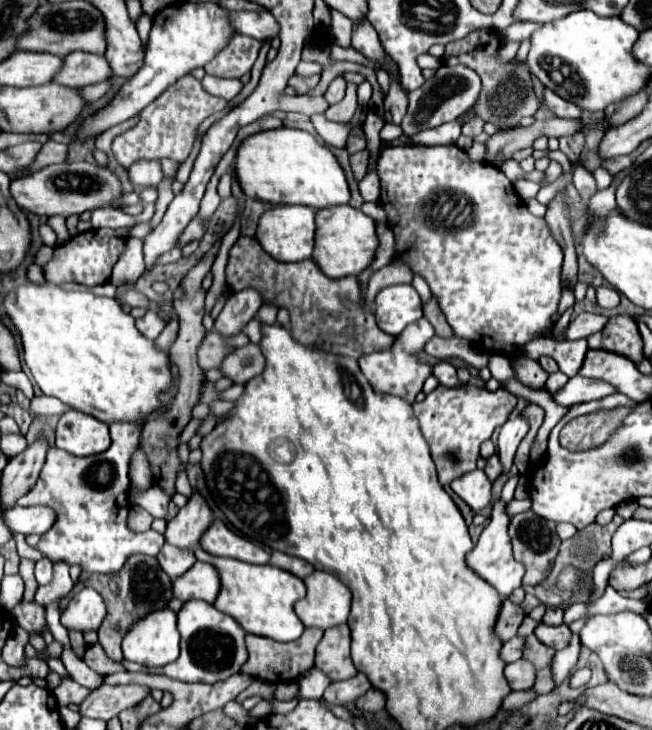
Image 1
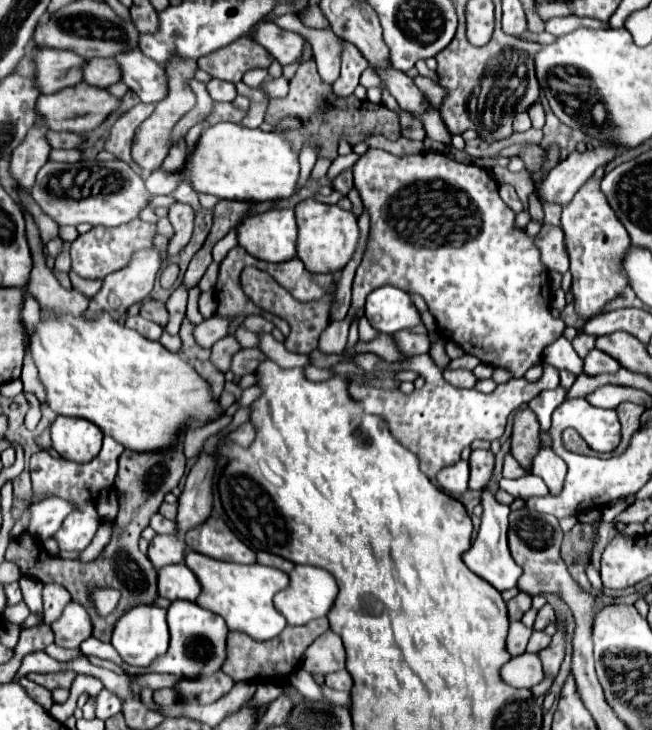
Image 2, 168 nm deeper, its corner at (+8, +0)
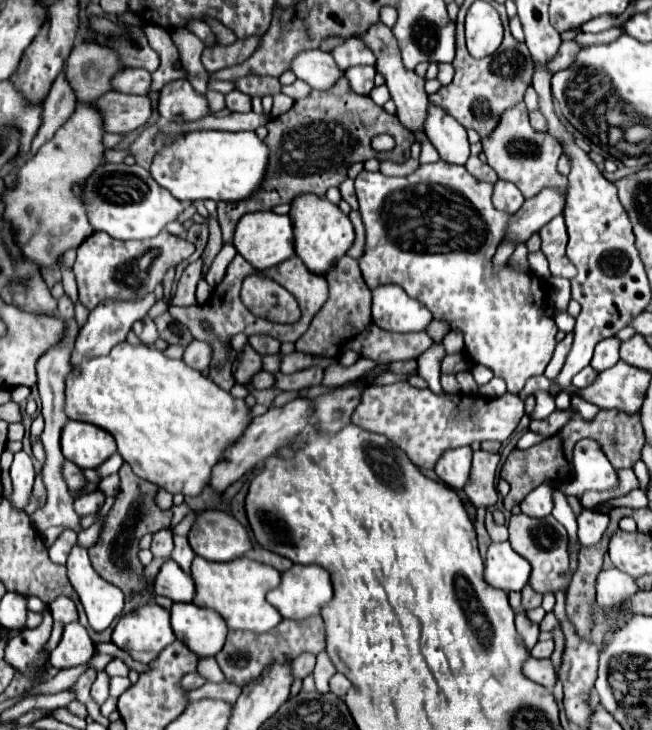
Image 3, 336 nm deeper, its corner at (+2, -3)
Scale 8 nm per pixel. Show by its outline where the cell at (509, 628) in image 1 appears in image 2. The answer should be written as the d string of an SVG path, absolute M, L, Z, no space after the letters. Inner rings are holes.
M518 593L514 599L510 599L506 605L508 605L508 619L510 621L520 621L522 615L530 609L530 603L532 603L532 597L526 595L526 593Z

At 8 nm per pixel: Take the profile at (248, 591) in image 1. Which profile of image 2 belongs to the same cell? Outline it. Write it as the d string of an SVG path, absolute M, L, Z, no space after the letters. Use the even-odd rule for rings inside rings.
M188 551L184 563L194 571L202 585L202 595L196 599L196 603L204 609L210 609L212 613L218 613L230 631L242 631L250 635L256 641L268 641L274 639L286 629L286 619L282 613L276 611L272 599L278 591L282 591L290 579L284 571L278 571L274 567L264 567L260 563L254 565L240 565L240 563L228 563L218 561L212 557L204 557L202 553Z

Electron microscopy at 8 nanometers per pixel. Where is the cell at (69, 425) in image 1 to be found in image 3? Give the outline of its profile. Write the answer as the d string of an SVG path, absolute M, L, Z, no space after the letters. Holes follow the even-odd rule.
M70 420L62 430L62 454L82 470L100 466L114 452L116 442L112 434L94 424Z

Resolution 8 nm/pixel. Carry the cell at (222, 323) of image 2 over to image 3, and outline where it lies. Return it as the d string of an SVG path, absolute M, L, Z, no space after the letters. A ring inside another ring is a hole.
M194 340L186 350L184 350L184 356L182 360L192 366L194 370L200 370L204 372L210 364L210 358L212 358L212 348L206 344L206 342L200 342L200 340Z

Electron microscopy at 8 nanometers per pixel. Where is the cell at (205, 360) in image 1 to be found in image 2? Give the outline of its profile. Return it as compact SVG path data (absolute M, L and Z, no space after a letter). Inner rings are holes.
M228 335L228 337L224 337L224 339L220 339L220 341L216 341L216 343L212 345L210 361L212 361L212 365L214 365L218 371L226 373L226 371L230 369L230 357L232 357L236 351L240 351L240 345L238 345L238 341L236 341L232 335Z

